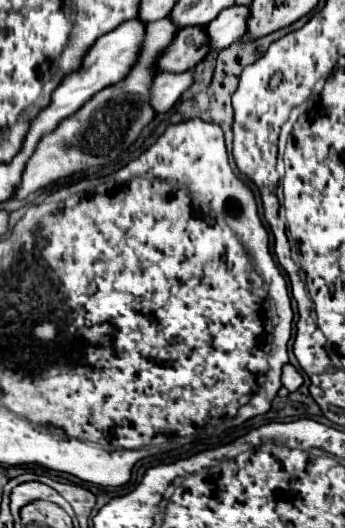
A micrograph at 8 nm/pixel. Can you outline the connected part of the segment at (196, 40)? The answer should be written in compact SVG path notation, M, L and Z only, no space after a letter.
M181 28L169 48L159 56L157 68L167 72L185 72L201 62L211 50L205 28Z

